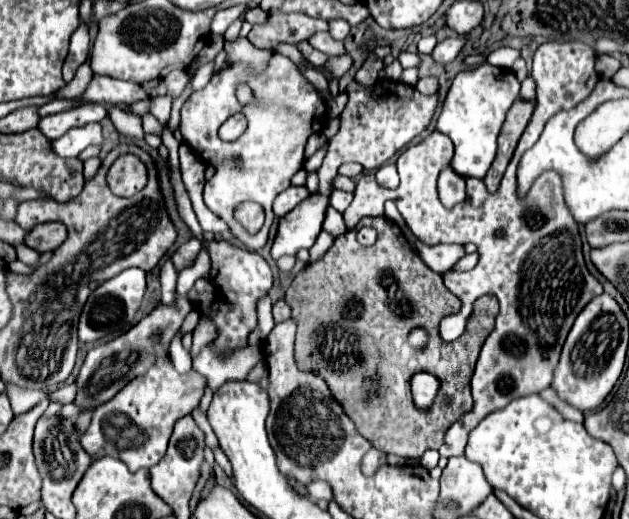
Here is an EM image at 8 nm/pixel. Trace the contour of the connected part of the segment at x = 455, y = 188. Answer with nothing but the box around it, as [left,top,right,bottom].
[438,166,466,208]

